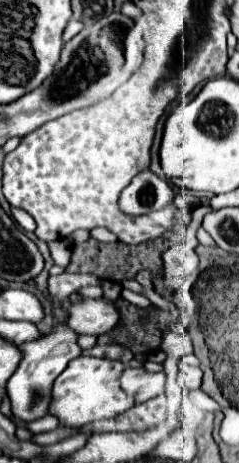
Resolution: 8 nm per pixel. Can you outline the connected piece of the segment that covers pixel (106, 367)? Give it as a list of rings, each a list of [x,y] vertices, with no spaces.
[[[79,356],[69,362],[69,366],[55,380],[55,402],[51,402],[51,414],[57,416],[63,426],[83,426],[87,422],[114,418],[135,406],[133,396],[121,388],[121,372],[131,368],[109,358]]]

